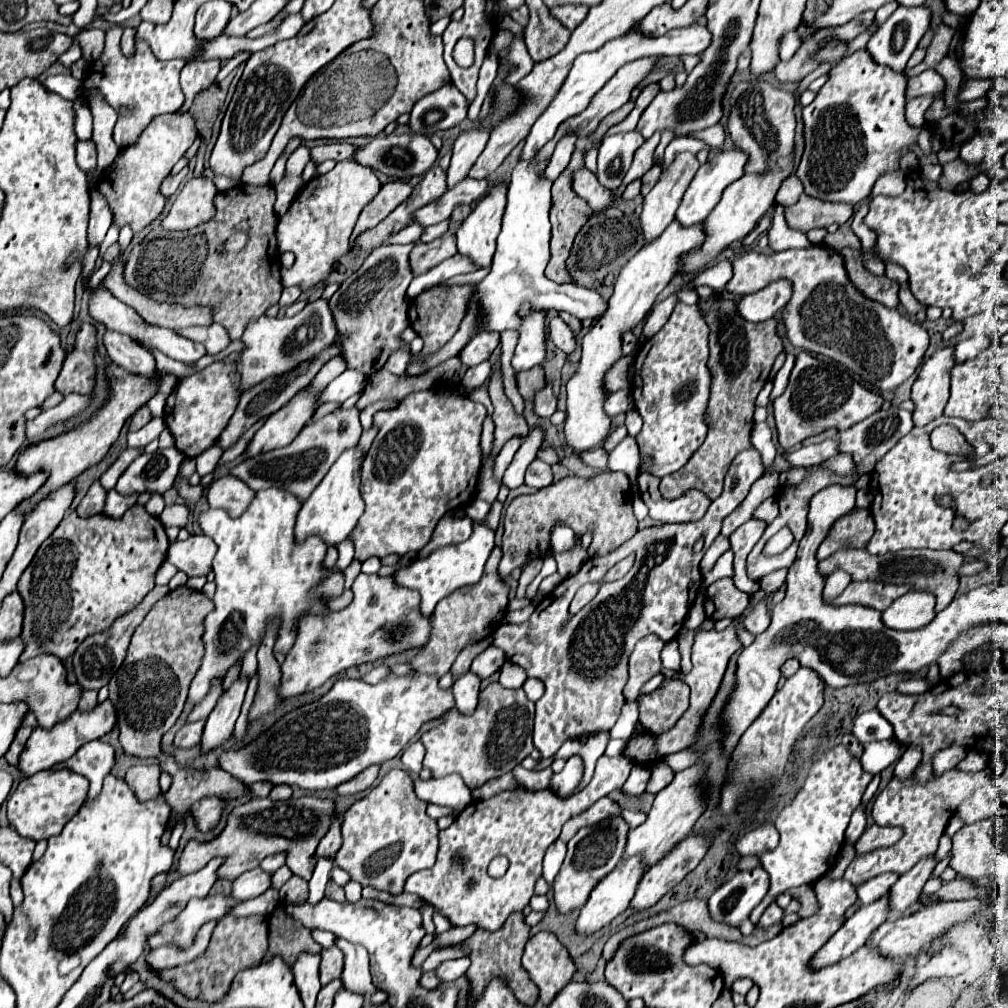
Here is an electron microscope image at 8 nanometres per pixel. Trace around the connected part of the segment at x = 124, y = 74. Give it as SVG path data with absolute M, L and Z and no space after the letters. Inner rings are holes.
M115 26L106 32L106 47L102 57L92 63L88 67L86 79L82 83L84 91L82 97L88 99L88 89L90 87L98 87L100 93L104 95L104 99L114 107L118 121L114 127L114 141L118 147L122 145L130 145L132 141L138 139L138 135L142 133L142 129L150 123L150 119L154 115L162 115L162 113L174 113L182 107L184 103L184 95L178 83L178 73L180 69L186 65L184 59L172 59L172 61L158 61L152 51L148 49L148 45L144 41L136 41L136 49L132 56L126 57L120 51L120 38L123 29ZM127 106L133 109L130 115L120 115L120 108Z

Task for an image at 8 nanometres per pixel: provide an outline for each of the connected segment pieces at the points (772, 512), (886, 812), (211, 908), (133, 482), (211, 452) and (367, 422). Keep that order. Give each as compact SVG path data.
M774 497L766 499L766 501L754 511L754 517L762 519L762 521L766 521L766 523L770 523L772 519L776 519L776 517L778 517L778 503L774 501Z
M958 769L948 771L944 775L932 775L932 779L924 785L918 785L912 781L912 777L902 783L898 779L892 779L888 787L876 797L874 807L872 807L872 817L878 825L898 825L904 829L904 837L892 845L892 847L882 847L876 851L870 851L866 855L856 855L854 861L848 865L844 879L850 881L854 887L860 887L866 883L866 879L872 879L874 875L882 875L888 871L894 873L906 873L918 859L924 859L926 855L934 855L938 849L938 841L946 829L948 819L956 813L958 805L984 783L986 771L982 773L962 773Z
M224 895L192 899L186 905L186 909L172 923L166 923L162 927L162 931L158 931L148 943L150 943L152 949L158 949L166 943L176 945L178 949L186 949L194 943L196 931L204 923L208 923L212 919L218 919L220 915L226 915L226 911L232 905L236 905L236 901L232 897L224 897Z
M174 447L166 449L164 455L158 451L156 457L142 453L120 475L120 479L116 483L116 491L122 495L134 493L134 491L164 493L174 483L174 477L178 473L178 465L182 459L184 459L184 455Z
M213 445L195 458L196 471L200 477L213 473L220 457L222 456L222 453L223 451L220 447Z
M380 401L380 403L374 403L374 405L368 405L362 413L360 413L360 421L362 427L364 427L364 431L372 425L372 415L374 415L374 411L380 411L380 409L386 409L386 407L394 407L394 405L398 405L400 401Z

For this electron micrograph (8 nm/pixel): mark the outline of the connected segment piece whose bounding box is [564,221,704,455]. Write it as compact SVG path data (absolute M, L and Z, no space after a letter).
M672 221L670 227L652 243L642 247L620 271L614 293L608 299L606 311L600 319L590 327L590 331L582 337L582 359L578 363L576 373L568 381L568 405L566 405L566 423L564 423L564 437L566 445L572 449L574 455L582 455L584 451L600 445L610 433L610 417L604 411L604 403L610 393L604 387L604 377L610 367L622 357L622 337L624 333L632 331L646 315L650 313L658 293L670 283L670 279L678 273L678 259L690 247L698 247L704 239L702 227L692 225L688 229L680 227L678 221Z

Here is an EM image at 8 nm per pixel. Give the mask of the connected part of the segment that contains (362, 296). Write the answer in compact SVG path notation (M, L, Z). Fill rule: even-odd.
M382 245L368 255L364 265L346 277L340 289L328 301L330 311L334 315L336 333L350 335L346 343L342 343L342 359L348 369L360 371L364 377L372 377L378 373L388 357L398 349L410 351L410 345L400 339L400 333L408 327L408 305L404 303L406 289L412 281L408 253L410 245Z

